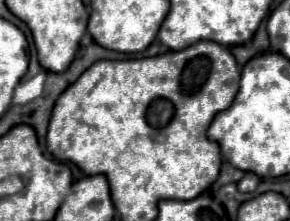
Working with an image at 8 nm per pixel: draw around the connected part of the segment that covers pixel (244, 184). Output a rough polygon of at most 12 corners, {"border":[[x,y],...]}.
{"border":[[248,174],[238,182],[242,192],[254,192],[260,178]]}

